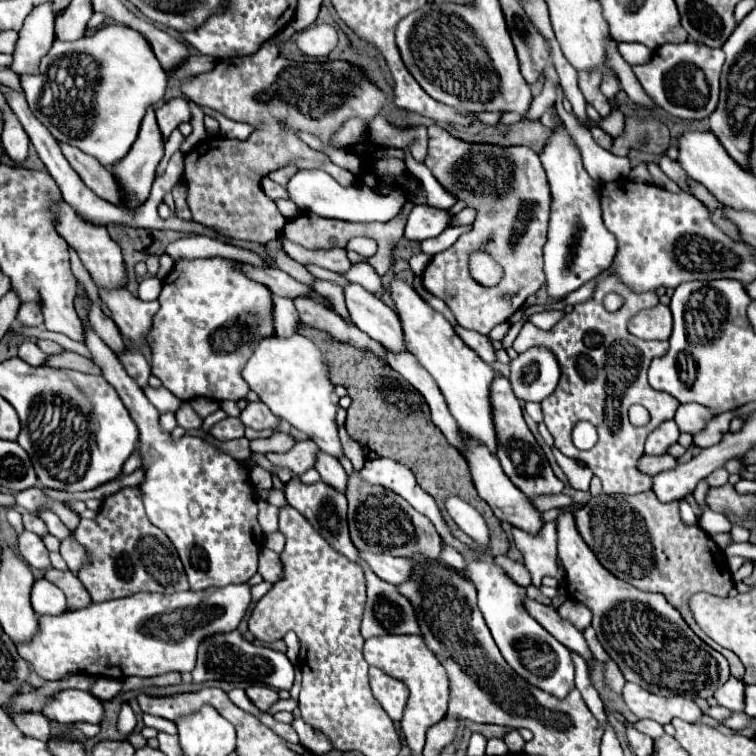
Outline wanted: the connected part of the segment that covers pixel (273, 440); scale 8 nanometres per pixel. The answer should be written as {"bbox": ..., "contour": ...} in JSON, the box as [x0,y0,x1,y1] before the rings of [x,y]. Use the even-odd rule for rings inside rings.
{"bbox":[250,432,296,454],"contour":[[[274,432],[270,438],[252,440],[250,442],[250,450],[252,452],[260,452],[260,454],[268,454],[268,452],[288,452],[294,444],[296,444],[296,440],[290,434]]]}

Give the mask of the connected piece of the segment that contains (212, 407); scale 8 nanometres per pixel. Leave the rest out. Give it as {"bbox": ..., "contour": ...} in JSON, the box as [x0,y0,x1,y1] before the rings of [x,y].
{"bbox":[190,398,220,418],"contour":[[[194,398],[194,400],[190,402],[190,406],[194,408],[194,412],[196,412],[200,418],[206,418],[208,414],[212,414],[212,412],[216,412],[216,410],[220,408],[216,400],[208,400],[208,398]]]}

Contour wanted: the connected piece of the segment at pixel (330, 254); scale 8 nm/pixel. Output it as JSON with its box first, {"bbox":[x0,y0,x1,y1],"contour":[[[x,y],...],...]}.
{"bbox":[280,238,350,274],"contour":[[[280,238],[286,254],[290,258],[294,258],[296,262],[300,264],[316,264],[320,268],[326,268],[326,270],[332,270],[332,272],[338,272],[338,274],[344,274],[350,270],[350,262],[348,262],[348,256],[346,256],[346,250],[340,250],[340,248],[332,248],[332,250],[308,250],[308,248],[302,248],[286,238]]]}

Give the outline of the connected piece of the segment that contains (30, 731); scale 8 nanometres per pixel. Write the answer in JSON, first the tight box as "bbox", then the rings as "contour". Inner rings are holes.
{"bbox":[12,712,52,742],"contour":[[[14,712],[12,720],[30,738],[38,738],[46,742],[52,736],[48,728],[48,720],[40,712]]]}

